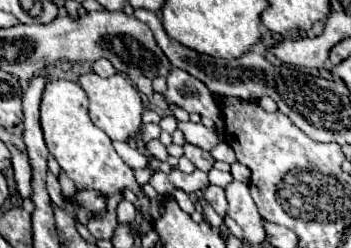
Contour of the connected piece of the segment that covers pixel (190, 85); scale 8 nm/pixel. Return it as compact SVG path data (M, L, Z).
M183 69L169 71L167 89L165 89L163 97L167 103L179 105L187 113L199 113L199 115L211 117L217 123L217 127L221 127L221 129L225 127L221 111L211 95L211 91L199 79L191 77L189 73L183 73Z

